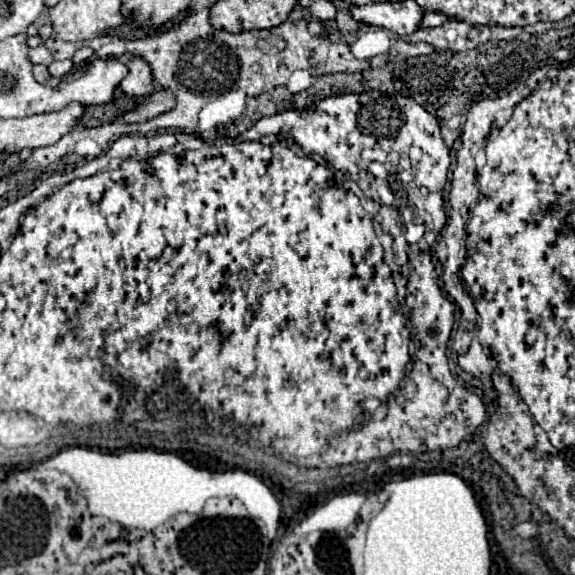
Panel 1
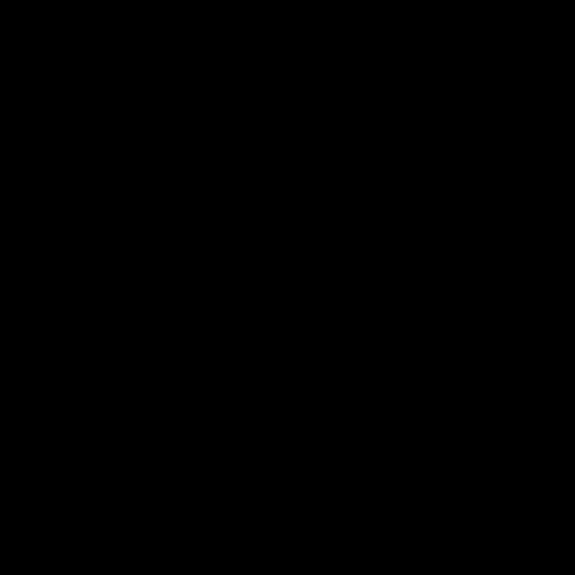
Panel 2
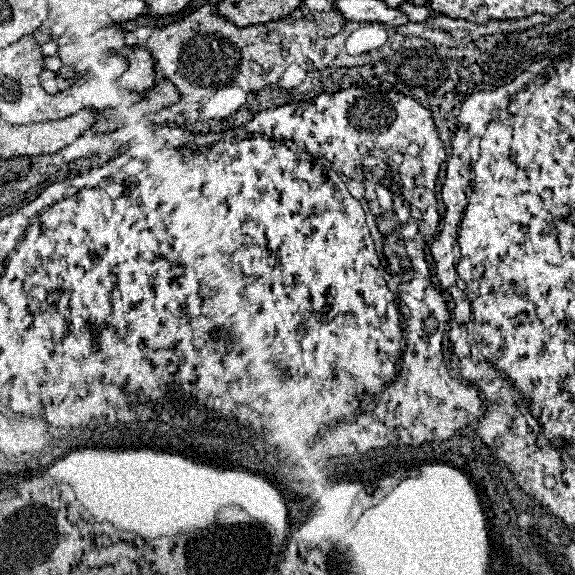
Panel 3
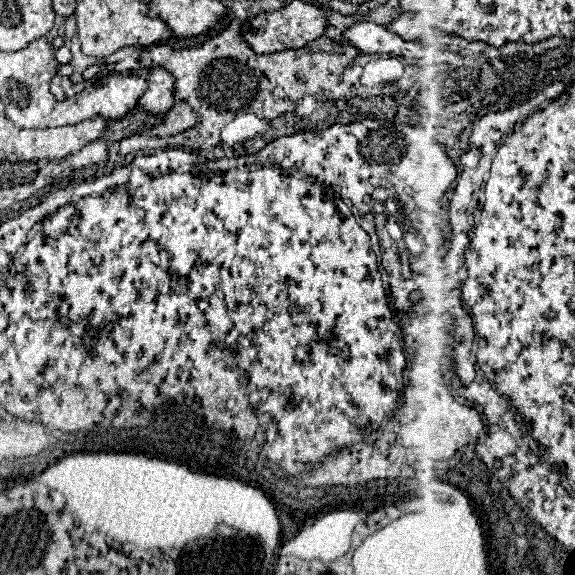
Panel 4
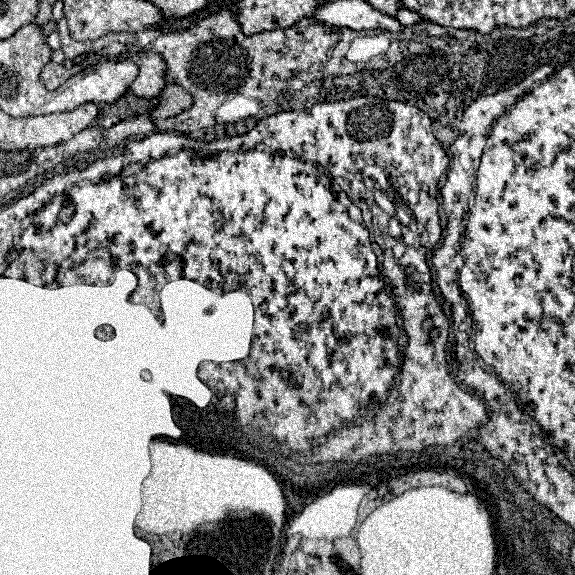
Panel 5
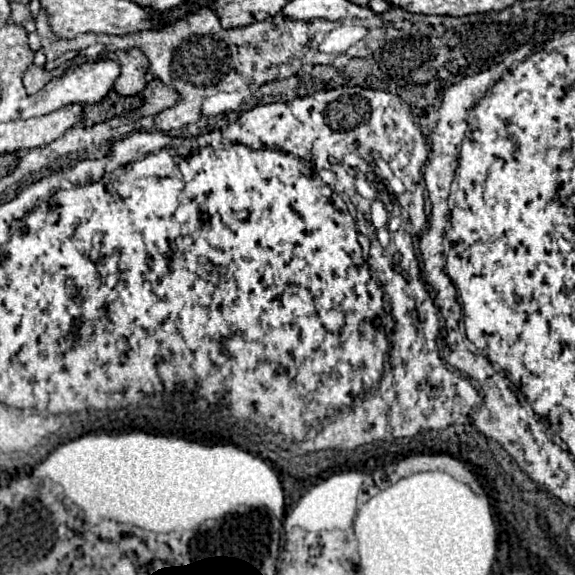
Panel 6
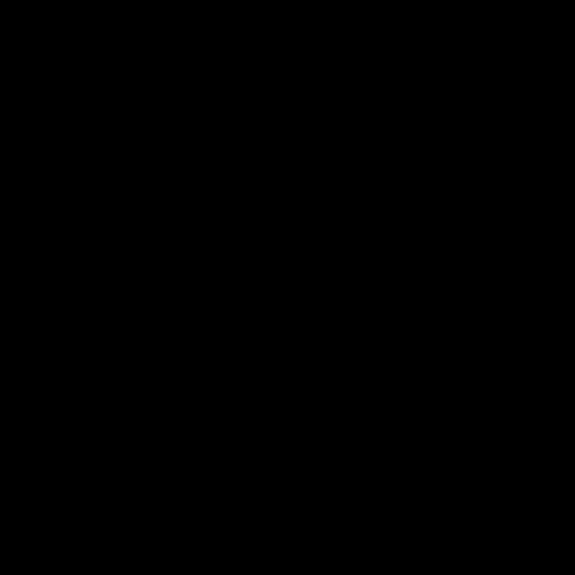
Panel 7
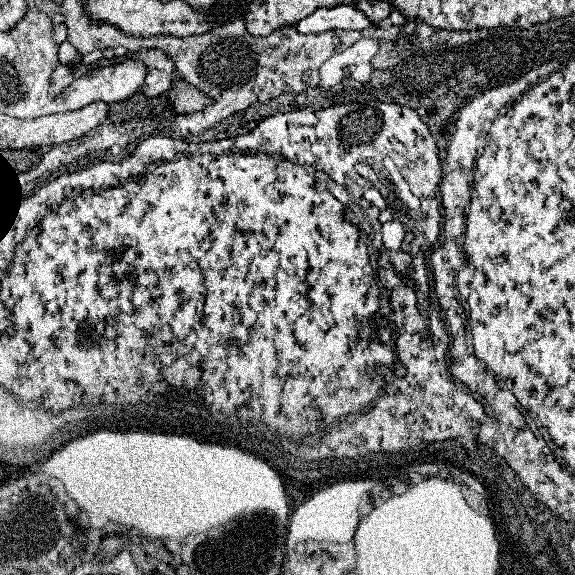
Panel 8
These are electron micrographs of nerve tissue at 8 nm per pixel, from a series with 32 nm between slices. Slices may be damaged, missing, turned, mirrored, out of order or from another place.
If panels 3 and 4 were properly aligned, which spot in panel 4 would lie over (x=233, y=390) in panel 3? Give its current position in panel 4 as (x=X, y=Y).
(x=229, y=403)

